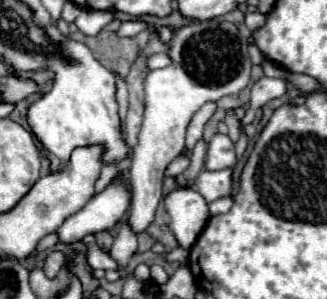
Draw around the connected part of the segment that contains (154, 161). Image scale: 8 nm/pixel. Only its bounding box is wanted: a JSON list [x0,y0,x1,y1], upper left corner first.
[128,19,252,233]

